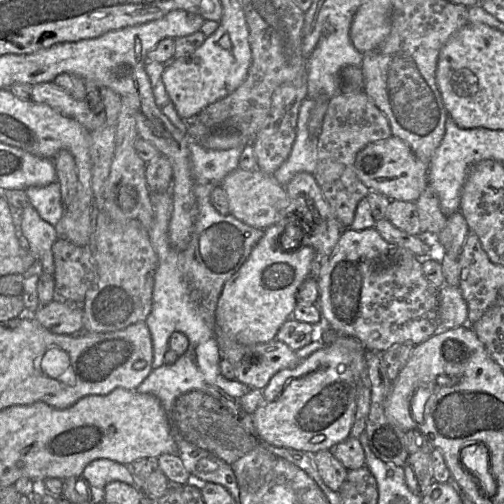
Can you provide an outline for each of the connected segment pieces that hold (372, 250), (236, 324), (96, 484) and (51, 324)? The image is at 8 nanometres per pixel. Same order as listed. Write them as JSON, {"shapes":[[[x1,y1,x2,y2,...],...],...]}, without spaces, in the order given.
{"shapes":[[[346,228,318,278,320,308,323,321,339,334,360,341,367,351,384,352,395,344,416,346,438,331,439,289,423,275,421,259,408,250,385,241,374,228,356,231]],[[275,223,266,228,264,230,264,235,257,242,257,244,252,249,248,259,245,263,240,267,240,269,225,283,223,291,218,299,217,306,215,309,215,321,217,326,221,327,221,329,227,333,228,336,233,336,234,339,241,344,244,345,252,345,257,343,267,343,276,338,276,334,279,328,289,319,292,318,291,315,294,311,294,308,297,304,296,301,296,293,299,286,310,276,312,262,315,257,315,250,310,246,298,247,292,250,284,250,282,246,282,242,280,241,280,237,282,236,282,229,276,229]],[[106,458,91,461,81,475,91,488,104,488,112,481,121,481,135,486,135,475,128,465]],[[52,301,40,306,34,318,55,334,72,335,83,331,83,309,80,304]]]}

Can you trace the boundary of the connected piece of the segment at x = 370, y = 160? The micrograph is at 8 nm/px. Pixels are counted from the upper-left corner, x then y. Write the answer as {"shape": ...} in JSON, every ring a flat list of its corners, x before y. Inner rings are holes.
{"shape":[[393,135,360,150,356,156,355,169,361,182,370,191,383,194,391,201,415,202,428,185,429,165,419,160,407,143]]}

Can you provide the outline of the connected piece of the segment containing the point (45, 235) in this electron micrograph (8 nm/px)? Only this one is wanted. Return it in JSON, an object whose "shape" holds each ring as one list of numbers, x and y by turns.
{"shape":[[33,206,22,209,22,233,29,242,29,250,40,262,43,272,54,275,52,247,58,240,55,226,44,221]]}

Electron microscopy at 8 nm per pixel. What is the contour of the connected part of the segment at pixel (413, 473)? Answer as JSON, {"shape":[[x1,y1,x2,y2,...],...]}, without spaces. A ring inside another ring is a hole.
{"shape":[[429,451,409,454,403,469,410,491,422,497,433,482]]}

